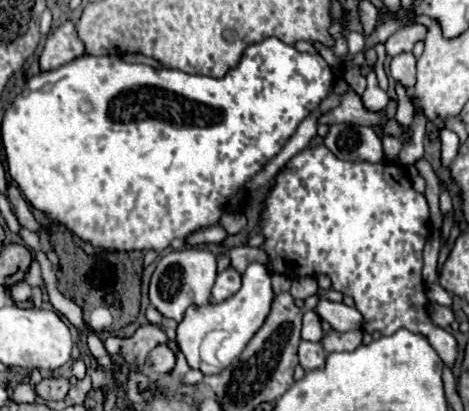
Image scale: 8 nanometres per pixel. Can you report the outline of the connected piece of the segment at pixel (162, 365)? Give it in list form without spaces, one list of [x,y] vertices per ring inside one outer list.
[[[158,345],[150,351],[148,361],[156,373],[168,373],[176,365],[176,355],[172,353],[172,349],[168,349],[168,345]]]

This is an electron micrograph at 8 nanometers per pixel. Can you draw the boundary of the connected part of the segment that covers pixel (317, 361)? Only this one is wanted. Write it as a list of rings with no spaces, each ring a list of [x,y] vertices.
[[[300,341],[298,357],[300,357],[300,365],[304,369],[320,369],[320,367],[324,367],[324,361],[326,361],[322,343],[312,343],[312,341]]]

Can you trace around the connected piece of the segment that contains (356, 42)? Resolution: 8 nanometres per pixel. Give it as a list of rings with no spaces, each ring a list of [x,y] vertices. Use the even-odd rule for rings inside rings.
[[[352,31],[348,35],[348,49],[350,49],[352,55],[356,55],[358,51],[362,51],[364,49],[364,35],[358,33],[358,31]]]

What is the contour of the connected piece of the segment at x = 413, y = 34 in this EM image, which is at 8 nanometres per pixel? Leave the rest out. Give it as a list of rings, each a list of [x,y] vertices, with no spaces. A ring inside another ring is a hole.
[[[408,25],[408,27],[400,27],[396,29],[394,35],[388,37],[388,41],[384,43],[386,45],[386,53],[390,57],[396,57],[400,53],[406,53],[406,51],[412,51],[414,43],[424,39],[426,37],[426,27],[422,25]]]

